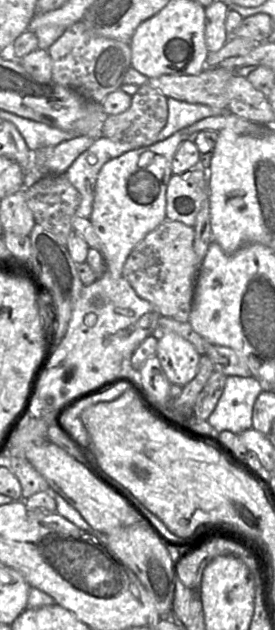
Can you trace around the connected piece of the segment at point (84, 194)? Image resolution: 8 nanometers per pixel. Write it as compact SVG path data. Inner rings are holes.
M99 137L94 139L92 145L74 160L65 174L81 196L76 216L90 219L97 176L103 165L109 160L136 148L126 142Z

